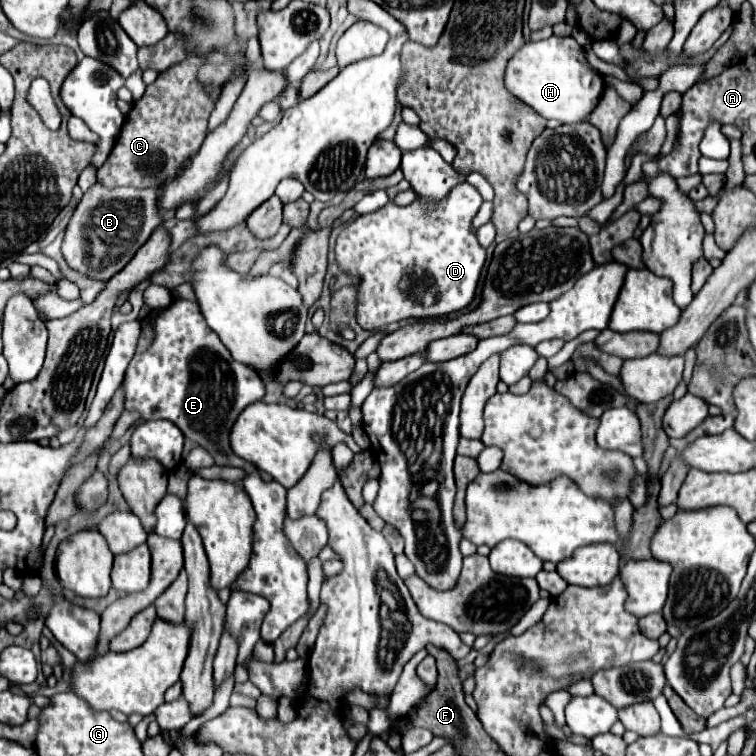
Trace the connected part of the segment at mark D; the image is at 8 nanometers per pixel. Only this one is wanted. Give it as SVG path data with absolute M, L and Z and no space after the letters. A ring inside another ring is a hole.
M463 181L463 183L455 185L449 191L449 195L441 201L425 201L423 203L423 199L417 197L411 205L405 205L405 207L387 203L385 207L381 207L375 213L359 215L339 233L337 245L335 245L335 257L337 257L337 265L341 271L345 271L347 275L359 277L357 321L363 329L381 331L383 327L405 321L405 319L447 317L455 311L465 309L475 299L481 269L487 259L487 249L481 247L481 243L477 241L477 233L471 231L473 217L477 215L481 203L483 203L483 197L479 195L479 191L473 185L469 185L467 181ZM415 267L421 267L427 275L431 275L439 287L439 297L431 307L423 307L411 299L407 301L407 297L403 295L403 289L399 287L403 275L407 275Z

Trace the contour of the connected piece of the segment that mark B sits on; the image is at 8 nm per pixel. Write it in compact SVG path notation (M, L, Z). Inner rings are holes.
M95 183L83 195L67 225L61 251L69 267L95 279L111 279L115 273L119 273L161 223L161 215L155 211L155 195L155 189L127 187L111 191Z

